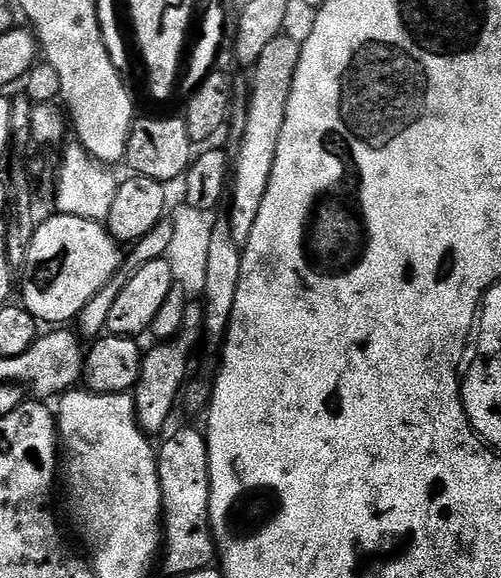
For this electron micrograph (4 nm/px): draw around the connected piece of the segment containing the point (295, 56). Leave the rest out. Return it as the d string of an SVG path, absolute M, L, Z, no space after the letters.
M283 35L272 39L272 43L268 43L268 47L260 55L258 62L252 66L252 73L254 73L254 86L250 89L250 106L244 109L246 115L246 126L242 132L240 140L237 142L238 145L238 158L233 158L232 161L232 188L228 193L228 205L230 201L230 218L228 218L228 224L230 227L230 236L239 243L245 243L248 239L248 235L252 235L252 227L256 227L256 215L260 215L260 203L264 203L264 191L268 191L268 179L272 175L272 163L276 159L276 147L280 143L280 131L284 127L284 115L288 111L288 99L290 98L290 92L292 91L292 83L294 82L294 76L296 75L296 67L298 66L298 60L302 54L302 46L296 40L293 41L289 35Z

